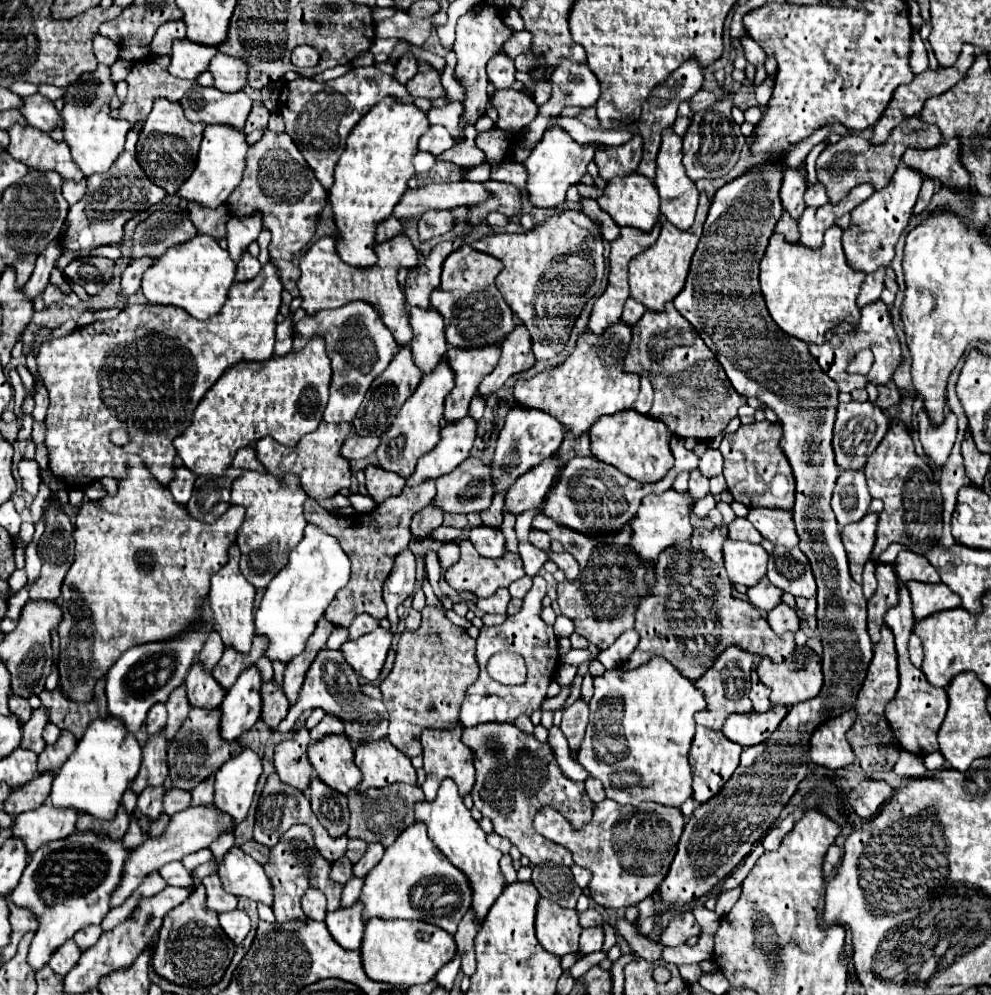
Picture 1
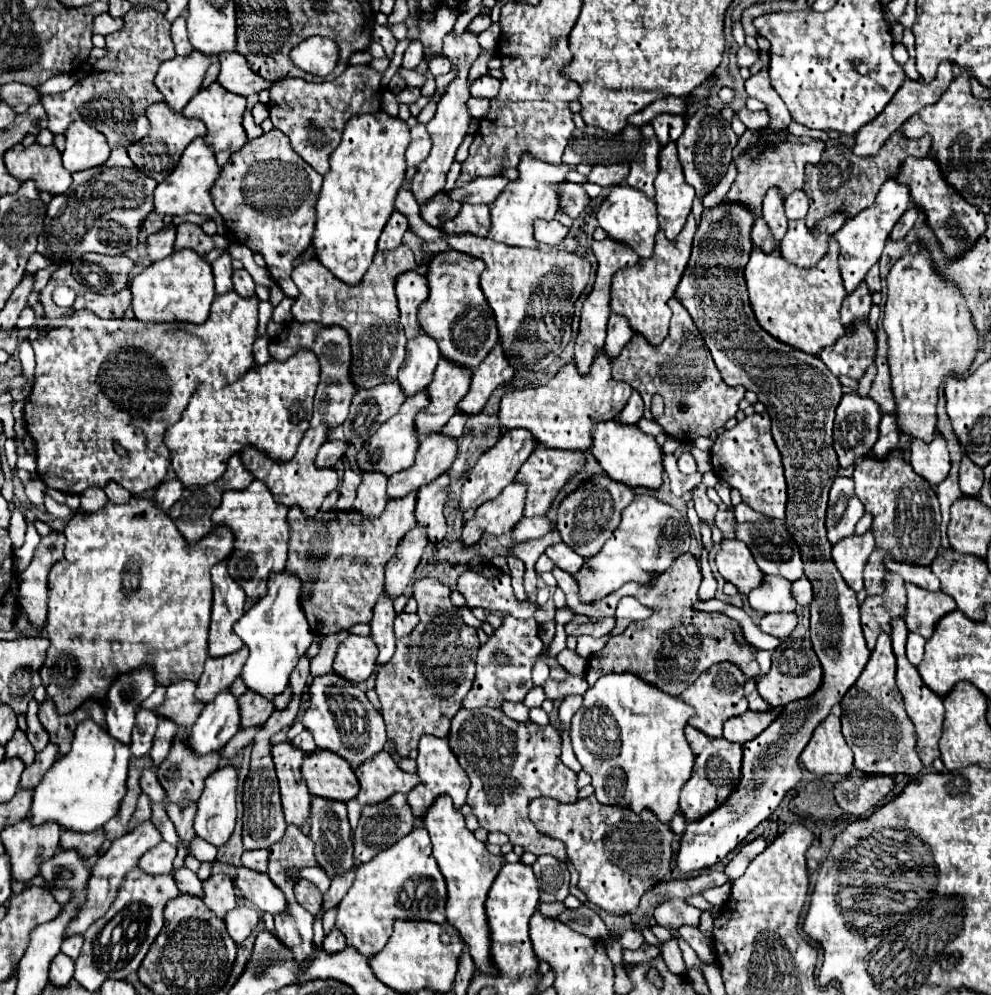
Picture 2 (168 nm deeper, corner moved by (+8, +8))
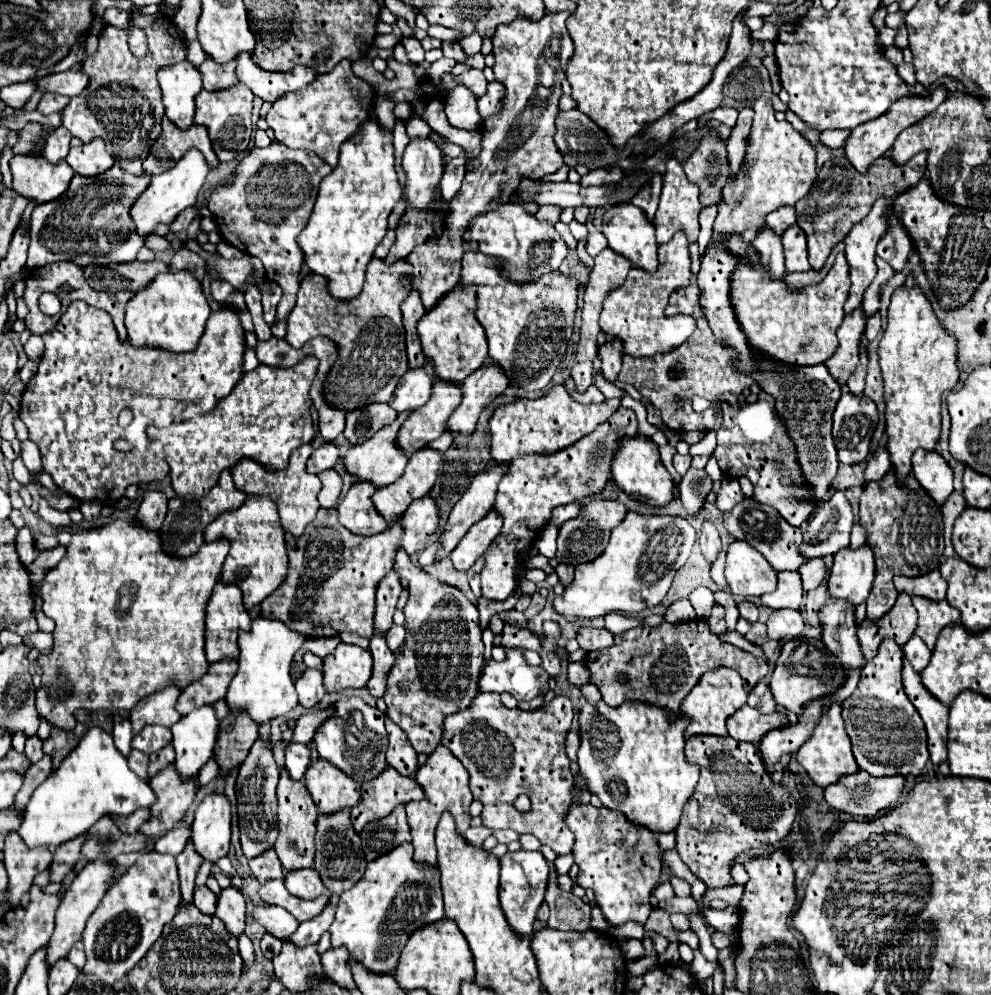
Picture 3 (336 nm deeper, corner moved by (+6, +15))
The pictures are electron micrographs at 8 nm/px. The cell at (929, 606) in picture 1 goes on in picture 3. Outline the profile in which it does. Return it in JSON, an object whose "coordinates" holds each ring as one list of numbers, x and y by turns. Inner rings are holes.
{"coordinates":[[917,596,913,598,913,606,919,612,919,624,915,634,927,644,929,650,935,648,937,636,943,628,959,624,959,612,945,600,931,602,931,600,921,600,921,596]]}

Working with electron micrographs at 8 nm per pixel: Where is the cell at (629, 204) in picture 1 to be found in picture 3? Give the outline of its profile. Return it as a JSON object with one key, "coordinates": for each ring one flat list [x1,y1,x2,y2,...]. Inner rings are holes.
{"coordinates":[[631,202,619,204,611,212,605,212,601,232,609,240,609,248,627,260,635,268,645,272,657,270,657,242,653,224,645,220,645,214]]}

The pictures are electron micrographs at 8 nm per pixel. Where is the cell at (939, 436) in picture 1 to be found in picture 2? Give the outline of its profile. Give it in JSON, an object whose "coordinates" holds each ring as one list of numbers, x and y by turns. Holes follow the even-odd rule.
{"coordinates":[[937,431,931,443,923,443,921,439,911,441,909,449,909,463,925,477,931,485,939,485,949,471,949,451,947,451,947,439]]}

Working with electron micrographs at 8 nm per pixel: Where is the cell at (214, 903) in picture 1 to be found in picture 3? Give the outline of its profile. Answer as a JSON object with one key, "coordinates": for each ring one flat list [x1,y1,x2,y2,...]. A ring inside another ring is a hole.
{"coordinates":[[233,886,221,890,217,902,217,918,233,936,239,936,245,930,245,898]]}

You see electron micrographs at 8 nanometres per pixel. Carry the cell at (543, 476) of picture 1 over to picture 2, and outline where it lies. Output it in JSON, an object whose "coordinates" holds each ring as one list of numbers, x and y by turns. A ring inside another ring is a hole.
{"coordinates":[[513,481,511,485,507,485,495,499,483,503,475,511,475,517,465,523,461,541,465,545,475,545,485,533,499,537,513,529,513,525,517,525,519,519,523,517,525,497,527,497,525,483]]}

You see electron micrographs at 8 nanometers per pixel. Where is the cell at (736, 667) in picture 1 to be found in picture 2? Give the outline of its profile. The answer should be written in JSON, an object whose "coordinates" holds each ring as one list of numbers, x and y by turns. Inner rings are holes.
{"coordinates":[[729,661,711,665,707,671,703,671,697,677,697,681,681,693,681,699,695,707,695,715,689,719,689,725,697,727,699,731,703,731,711,737,721,737,723,721,747,711,747,699,743,695,745,679,747,677,743,675,743,671,735,663,729,663]]}

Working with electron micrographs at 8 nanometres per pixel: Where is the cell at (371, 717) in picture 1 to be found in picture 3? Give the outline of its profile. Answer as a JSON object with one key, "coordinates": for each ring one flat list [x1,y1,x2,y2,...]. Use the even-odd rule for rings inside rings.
{"coordinates":[[345,698,333,706,333,716,327,718,315,732,319,756,331,762,335,768,345,772,355,782,363,784,375,780,385,768,385,752,389,746,387,732,385,732,385,714,377,708,367,706,361,698]]}

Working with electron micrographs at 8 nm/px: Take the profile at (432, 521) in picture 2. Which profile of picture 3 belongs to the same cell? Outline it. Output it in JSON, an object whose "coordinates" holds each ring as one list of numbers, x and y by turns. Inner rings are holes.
{"coordinates":[[425,496,425,500,417,500,409,506,409,512,405,512,401,526,403,526,403,540,401,546,409,556,425,550,427,542,433,538,435,528,439,524,437,516,437,504]]}

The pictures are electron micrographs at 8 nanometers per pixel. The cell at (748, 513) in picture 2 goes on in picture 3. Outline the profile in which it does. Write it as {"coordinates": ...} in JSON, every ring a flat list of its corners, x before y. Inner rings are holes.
{"coordinates":[[725,476,721,480,721,490,717,492,717,500,715,500,715,506,721,510,721,512,729,512,735,504,739,504,743,500,743,494,741,494,741,488,739,488,739,482,737,478,729,478]]}

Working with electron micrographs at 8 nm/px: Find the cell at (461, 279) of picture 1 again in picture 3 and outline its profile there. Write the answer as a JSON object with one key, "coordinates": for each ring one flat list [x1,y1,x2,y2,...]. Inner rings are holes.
{"coordinates":[[459,286,437,304,437,308,429,310,417,324,419,340,425,358,433,364,435,378,443,382,461,384,469,374,473,374,477,368,485,364,487,356,487,344,485,344,485,332,481,324,477,324,477,318,473,316,475,308,475,288,473,286]]}

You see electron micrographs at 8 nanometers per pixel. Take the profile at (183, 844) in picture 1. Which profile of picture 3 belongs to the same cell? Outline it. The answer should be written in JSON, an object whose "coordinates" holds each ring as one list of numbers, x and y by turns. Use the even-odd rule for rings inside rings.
{"coordinates":[[95,860,93,864,87,864,77,878,73,880,73,884,67,888,65,896,61,898,61,904,57,908,57,916,55,916,55,932,47,944,47,966,51,968,57,960,67,958,71,946,75,942,81,940,81,932,85,928,85,922,89,920,89,916,93,914,93,910,97,908,97,904,101,902,101,896,105,896,107,888,109,888,109,880,113,878,115,868,109,862,103,860]]}

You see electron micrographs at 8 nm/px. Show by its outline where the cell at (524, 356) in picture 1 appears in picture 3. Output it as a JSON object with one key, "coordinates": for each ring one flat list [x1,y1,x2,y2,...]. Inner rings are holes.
{"coordinates":[[483,364,473,376,469,376,469,380,465,380,465,384,461,384,463,400,449,416,447,430,453,434,471,434,483,408,501,396,505,388,505,376,501,376,493,364]]}

